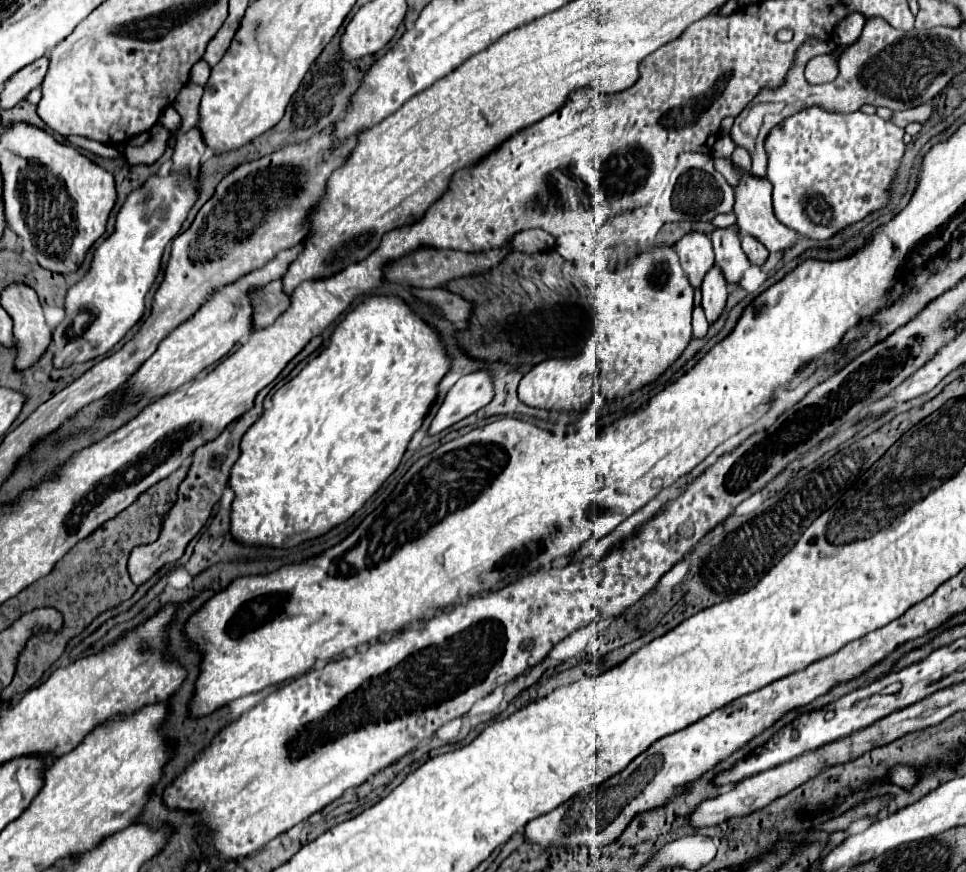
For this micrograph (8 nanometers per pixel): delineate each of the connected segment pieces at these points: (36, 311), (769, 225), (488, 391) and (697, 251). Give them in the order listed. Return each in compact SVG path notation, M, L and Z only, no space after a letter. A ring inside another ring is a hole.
M15 281L1 291L1 305L13 317L13 335L19 343L17 369L33 363L51 343L51 329L45 323L43 305L31 285Z
M731 163L731 165L741 175L739 185L735 185L735 207L733 207L733 213L737 217L737 225L739 225L741 233L757 237L769 251L787 249L795 241L797 233L793 229L785 227L781 221L777 221L777 217L773 213L773 205L771 205L771 183L763 177L753 177L747 169L743 169L735 163Z
M489 369L473 371L461 377L447 393L439 413L435 415L429 433L441 433L443 429L451 427L453 423L469 417L471 413L483 409L493 399L493 375Z
M689 231L677 241L677 253L681 257L681 267L689 273L689 281L693 287L699 287L705 273L713 267L713 243L709 235L701 231Z

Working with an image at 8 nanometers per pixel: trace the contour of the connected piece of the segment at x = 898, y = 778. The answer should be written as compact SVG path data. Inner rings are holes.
M897 767L893 773L889 773L889 781L909 789L911 785L917 783L917 771L909 769L909 767Z

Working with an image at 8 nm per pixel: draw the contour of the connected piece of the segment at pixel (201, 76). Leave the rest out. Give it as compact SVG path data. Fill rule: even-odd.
M203 59L197 61L191 69L191 81L197 83L197 85L205 85L207 79L209 79L209 71L211 71L211 67L209 67L207 61L203 61Z

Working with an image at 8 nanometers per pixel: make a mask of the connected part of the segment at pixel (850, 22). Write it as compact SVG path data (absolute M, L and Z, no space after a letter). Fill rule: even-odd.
M859 11L847 13L847 15L839 21L839 25L837 25L837 29L835 29L837 43L839 43L839 45L851 45L851 43L855 43L855 41L859 39L859 35L861 35L863 25L865 25L865 17L863 17Z

